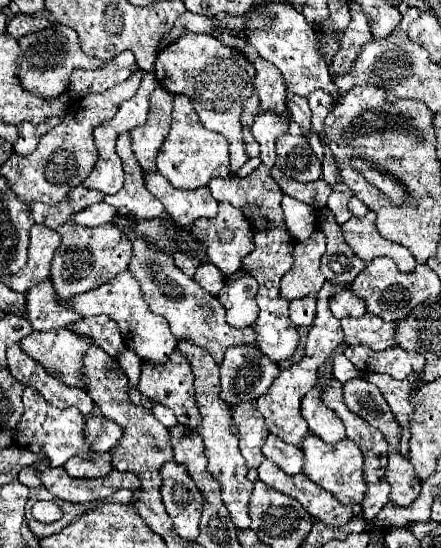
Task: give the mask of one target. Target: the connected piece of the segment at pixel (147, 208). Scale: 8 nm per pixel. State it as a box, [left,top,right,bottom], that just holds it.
[106,134,164,220]

